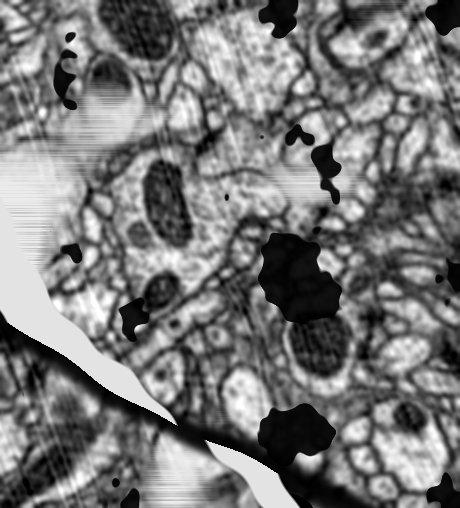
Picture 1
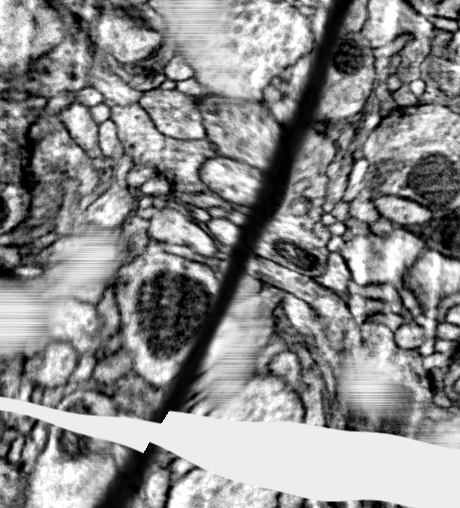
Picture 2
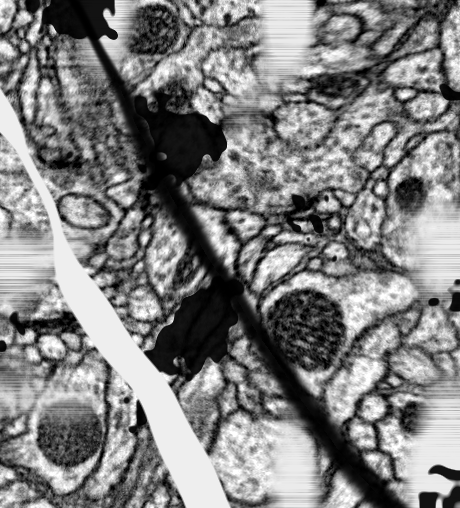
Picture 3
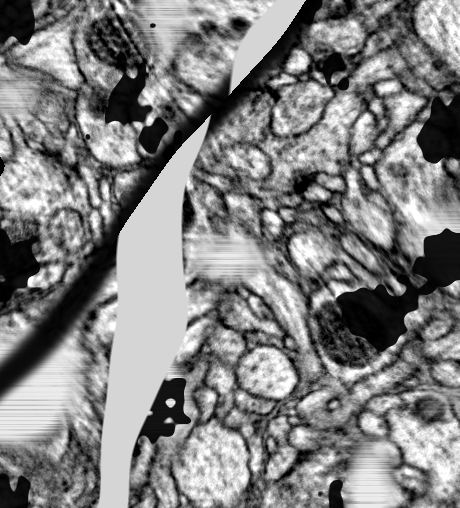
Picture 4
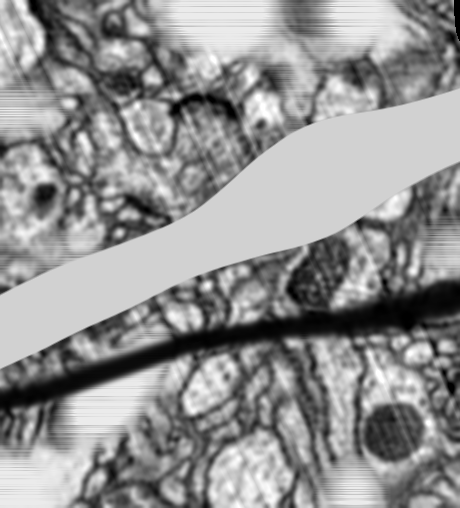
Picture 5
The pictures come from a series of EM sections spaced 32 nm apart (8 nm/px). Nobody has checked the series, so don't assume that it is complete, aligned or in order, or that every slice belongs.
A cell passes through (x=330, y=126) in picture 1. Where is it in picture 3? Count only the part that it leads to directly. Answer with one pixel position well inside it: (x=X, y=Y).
(x=302, y=124)

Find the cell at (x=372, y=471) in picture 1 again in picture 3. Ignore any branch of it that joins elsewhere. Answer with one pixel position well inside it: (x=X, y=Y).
(x=364, y=434)

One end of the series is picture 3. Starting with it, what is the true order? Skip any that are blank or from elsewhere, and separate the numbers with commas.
3, 5, 4, 2, 1

